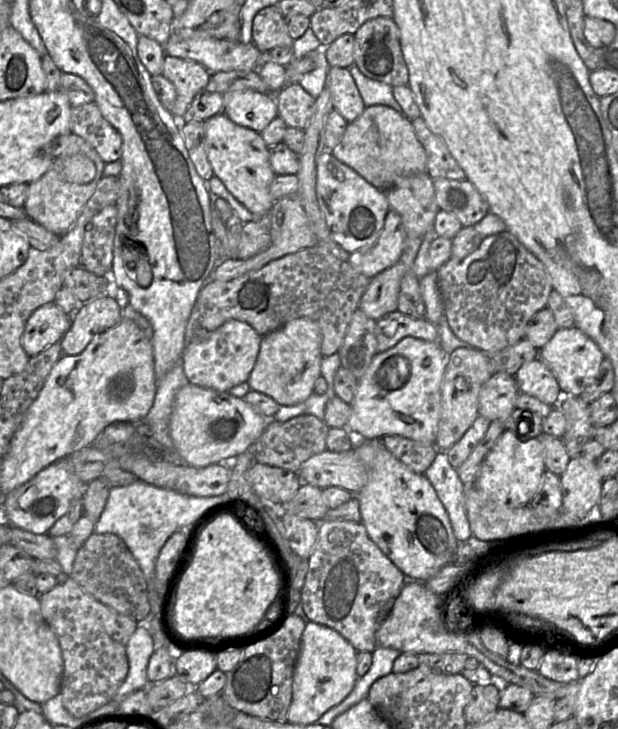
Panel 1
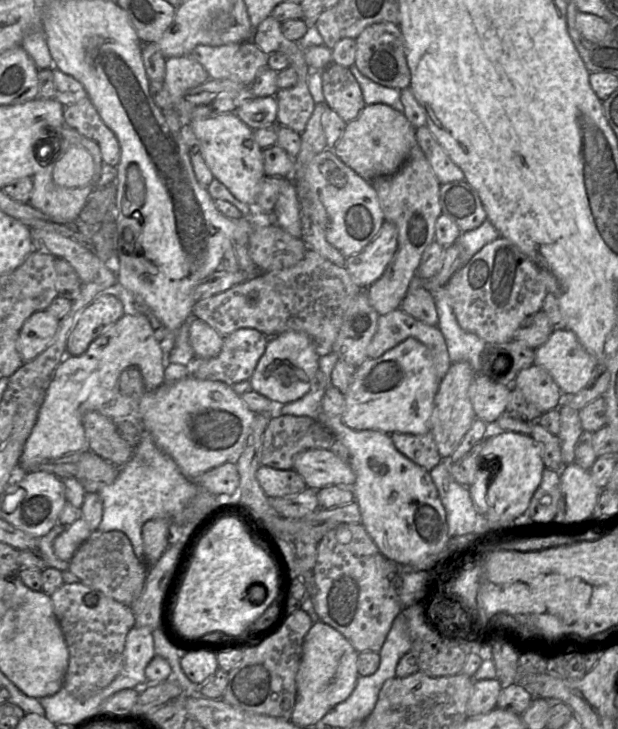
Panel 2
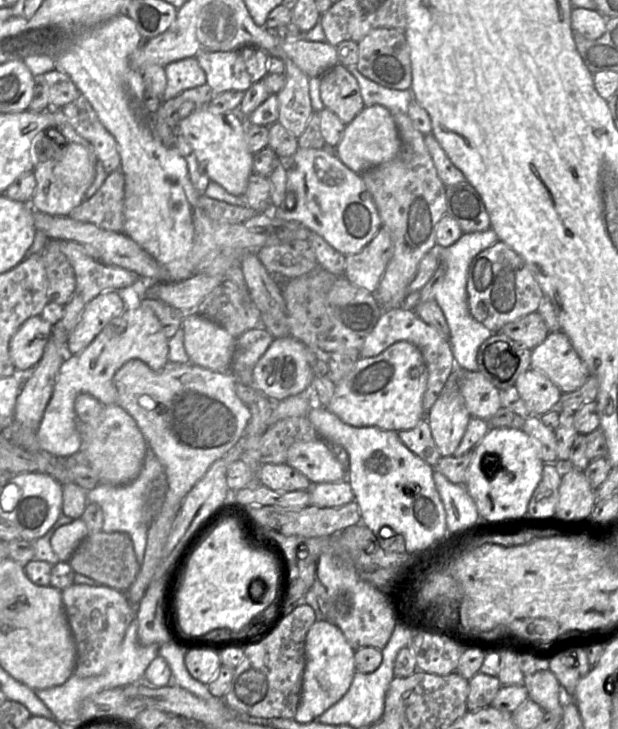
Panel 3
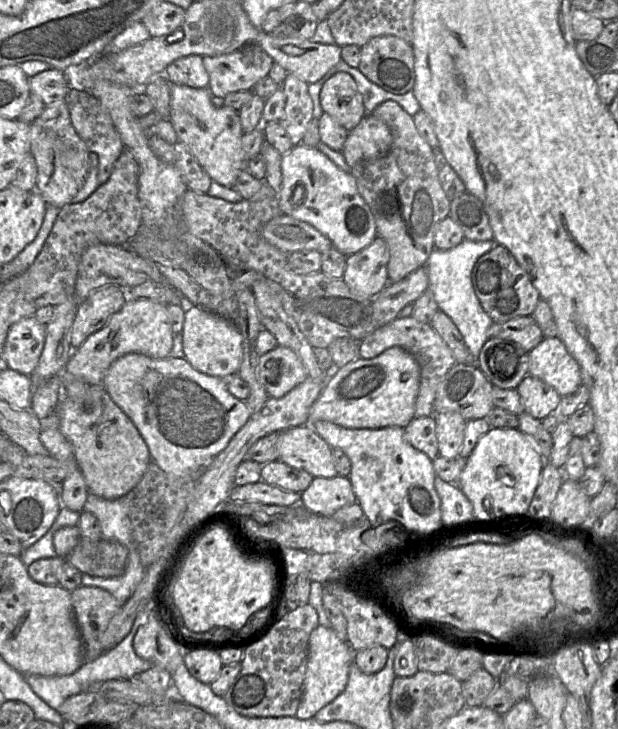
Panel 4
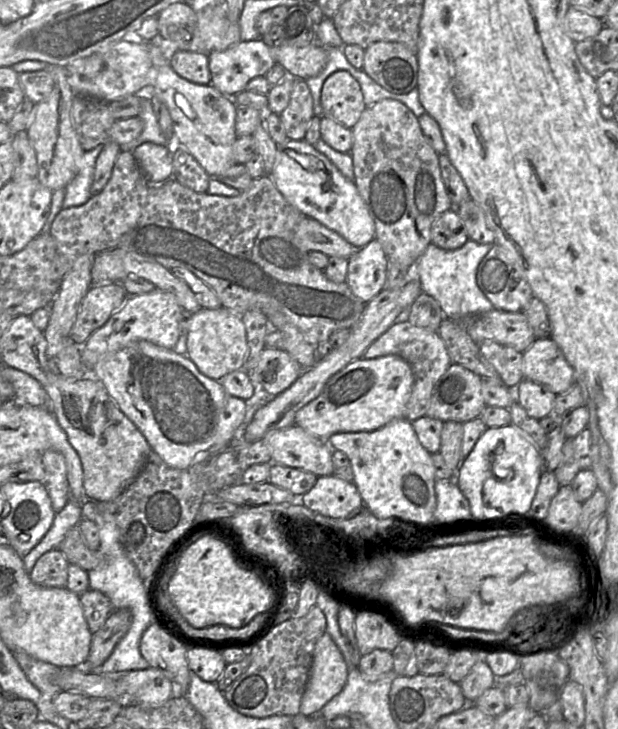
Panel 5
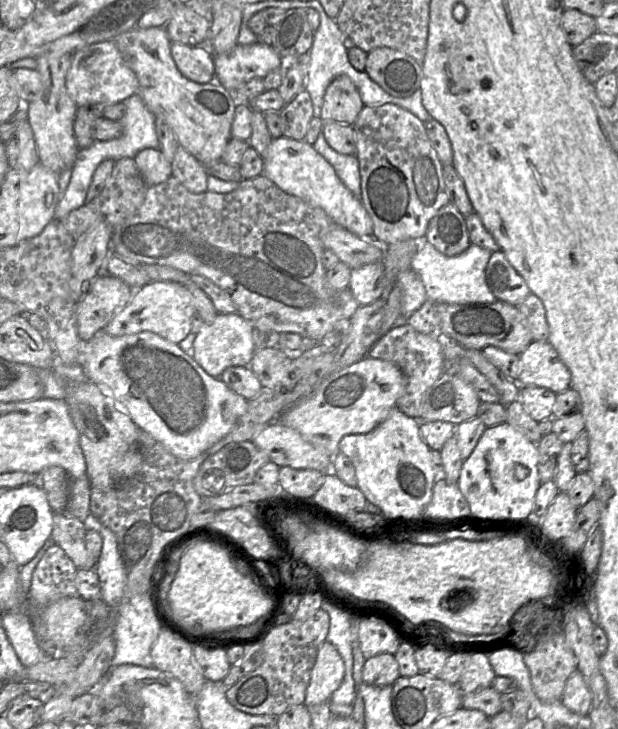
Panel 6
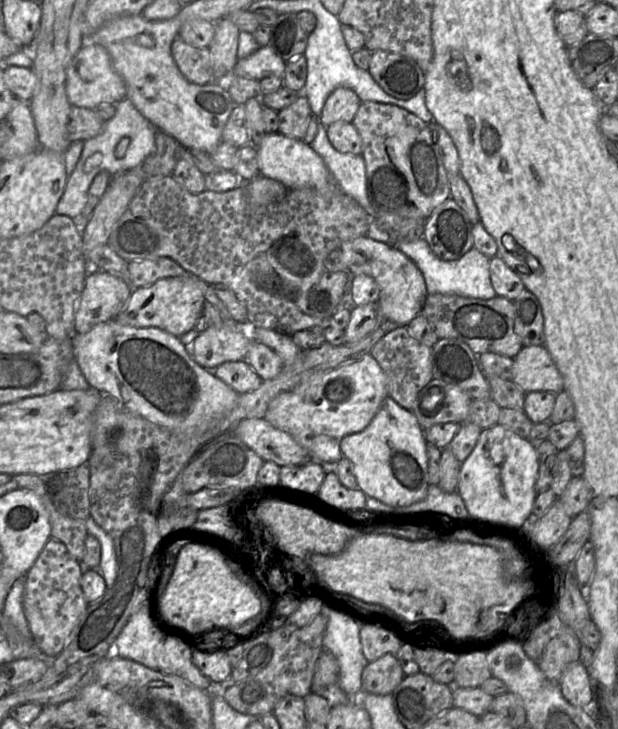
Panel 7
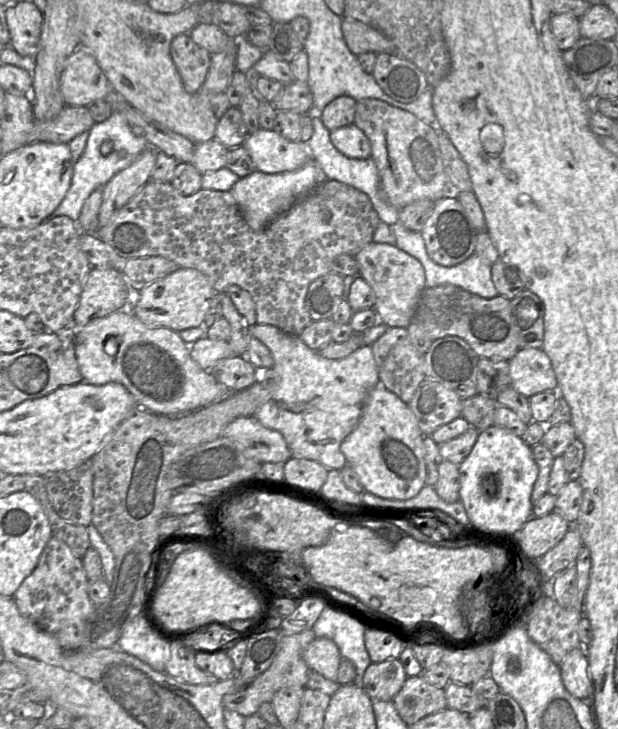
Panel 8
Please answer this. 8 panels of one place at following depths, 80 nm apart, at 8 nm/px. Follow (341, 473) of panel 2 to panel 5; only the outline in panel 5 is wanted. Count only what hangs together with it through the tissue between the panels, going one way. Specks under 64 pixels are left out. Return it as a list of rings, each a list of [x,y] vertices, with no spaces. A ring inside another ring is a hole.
[[[299,426],[271,430],[262,440],[270,449],[273,463],[308,471],[317,477],[334,474],[333,450],[328,442]]]

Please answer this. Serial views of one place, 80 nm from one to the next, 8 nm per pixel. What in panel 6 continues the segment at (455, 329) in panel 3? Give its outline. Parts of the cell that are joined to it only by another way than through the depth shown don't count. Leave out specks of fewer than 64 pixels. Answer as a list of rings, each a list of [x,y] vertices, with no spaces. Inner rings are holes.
[[[426,240],[412,257],[411,268],[420,276],[428,299],[435,303],[490,304],[497,300],[485,279],[485,268],[490,255],[488,249],[471,243],[462,253],[446,256]]]

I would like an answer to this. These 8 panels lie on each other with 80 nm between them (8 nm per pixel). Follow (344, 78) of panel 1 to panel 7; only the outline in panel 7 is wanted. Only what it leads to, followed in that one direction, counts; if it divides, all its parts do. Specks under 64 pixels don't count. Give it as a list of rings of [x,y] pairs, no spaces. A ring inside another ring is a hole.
[[[337,87],[326,98],[319,122],[325,127],[335,122],[351,122],[361,101],[350,88]]]

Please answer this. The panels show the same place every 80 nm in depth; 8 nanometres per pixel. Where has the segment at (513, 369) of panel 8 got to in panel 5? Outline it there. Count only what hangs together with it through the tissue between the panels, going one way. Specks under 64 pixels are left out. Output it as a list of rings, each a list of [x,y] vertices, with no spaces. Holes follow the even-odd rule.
[[[551,338],[535,339],[523,354],[524,379],[547,386],[556,395],[575,384],[575,371]]]

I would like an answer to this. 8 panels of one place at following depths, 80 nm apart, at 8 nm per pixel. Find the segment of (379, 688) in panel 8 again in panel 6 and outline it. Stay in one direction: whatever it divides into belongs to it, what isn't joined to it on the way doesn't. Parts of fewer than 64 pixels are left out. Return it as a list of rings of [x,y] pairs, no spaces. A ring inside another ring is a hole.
[[[380,653],[366,659],[362,670],[363,682],[372,686],[387,686],[400,677],[399,666],[394,655]]]

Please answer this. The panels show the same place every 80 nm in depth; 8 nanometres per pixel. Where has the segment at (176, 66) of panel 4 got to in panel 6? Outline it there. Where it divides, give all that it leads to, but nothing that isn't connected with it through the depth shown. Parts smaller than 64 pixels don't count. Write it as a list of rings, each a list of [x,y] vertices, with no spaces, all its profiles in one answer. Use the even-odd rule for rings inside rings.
[[[171,43],[171,55],[187,79],[199,84],[215,81],[214,55],[207,46],[189,46]]]

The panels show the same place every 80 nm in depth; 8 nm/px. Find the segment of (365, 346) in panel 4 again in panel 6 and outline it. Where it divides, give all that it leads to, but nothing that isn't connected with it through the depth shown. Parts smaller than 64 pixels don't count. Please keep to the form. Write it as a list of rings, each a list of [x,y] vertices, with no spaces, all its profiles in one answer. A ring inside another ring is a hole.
[[[405,324],[392,327],[381,336],[368,351],[367,356],[389,361],[400,369],[405,379],[405,387],[396,407],[408,417],[419,420],[427,390],[444,372],[444,339],[432,338]]]

